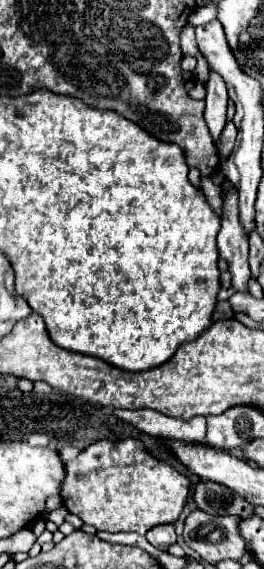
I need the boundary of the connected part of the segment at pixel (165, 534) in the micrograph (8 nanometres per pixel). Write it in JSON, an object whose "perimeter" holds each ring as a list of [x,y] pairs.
{"perimeter":[[[156,525],[152,527],[148,533],[146,533],[146,539],[158,547],[158,549],[168,549],[170,545],[176,543],[176,533],[174,533],[174,527],[172,525]]]}

